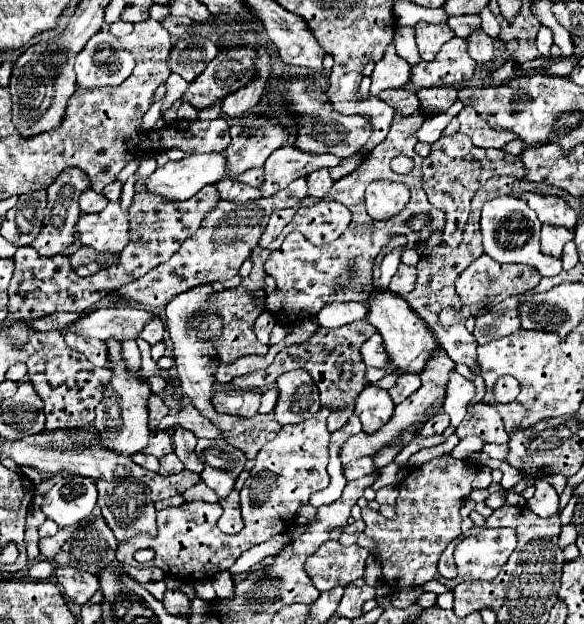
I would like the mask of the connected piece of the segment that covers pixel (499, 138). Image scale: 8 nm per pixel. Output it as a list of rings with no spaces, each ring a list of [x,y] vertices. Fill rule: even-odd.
[[[465,106],[459,114],[457,120],[461,124],[459,132],[467,134],[475,146],[479,148],[503,148],[507,142],[513,140],[513,132],[501,132],[489,126],[487,120],[483,120],[473,108]]]

